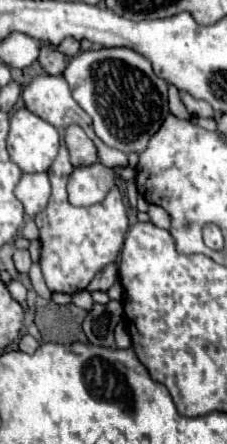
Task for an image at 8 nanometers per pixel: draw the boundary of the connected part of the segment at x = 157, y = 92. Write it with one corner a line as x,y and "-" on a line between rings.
131,48
87,50
69,62
63,78
67,80
77,104
91,116
95,134
111,148
125,154
145,150
149,138
159,130
169,114
167,82
159,78
151,62

